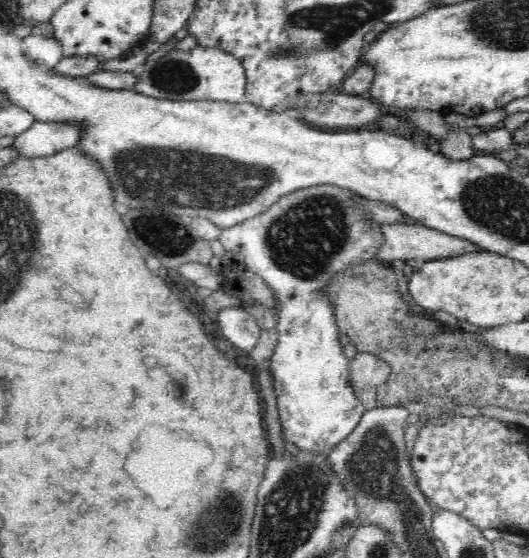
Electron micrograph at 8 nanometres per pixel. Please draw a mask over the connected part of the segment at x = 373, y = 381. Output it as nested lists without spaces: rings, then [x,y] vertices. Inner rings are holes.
[[[357,353],[350,370],[350,383],[354,388],[377,388],[390,376],[390,365],[370,353]]]

